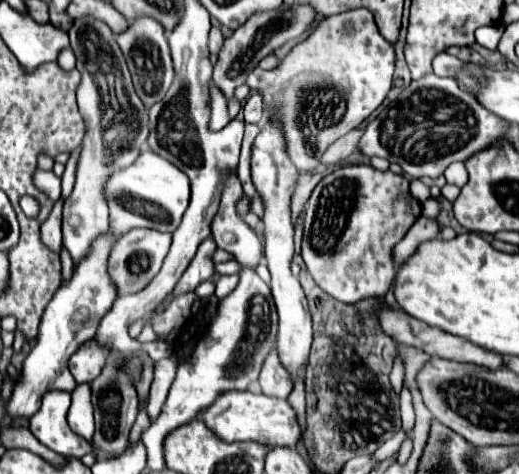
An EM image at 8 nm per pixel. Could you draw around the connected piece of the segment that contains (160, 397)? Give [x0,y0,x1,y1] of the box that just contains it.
[148,358,178,420]

